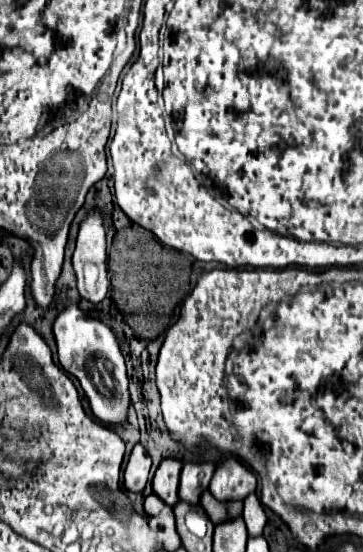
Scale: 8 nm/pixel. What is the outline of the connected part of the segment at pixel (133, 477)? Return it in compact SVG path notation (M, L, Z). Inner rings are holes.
M137 443L133 447L129 461L127 461L127 467L123 471L125 487L129 491L143 491L147 477L149 477L149 469L151 469L151 457L149 457L147 449L141 443Z

